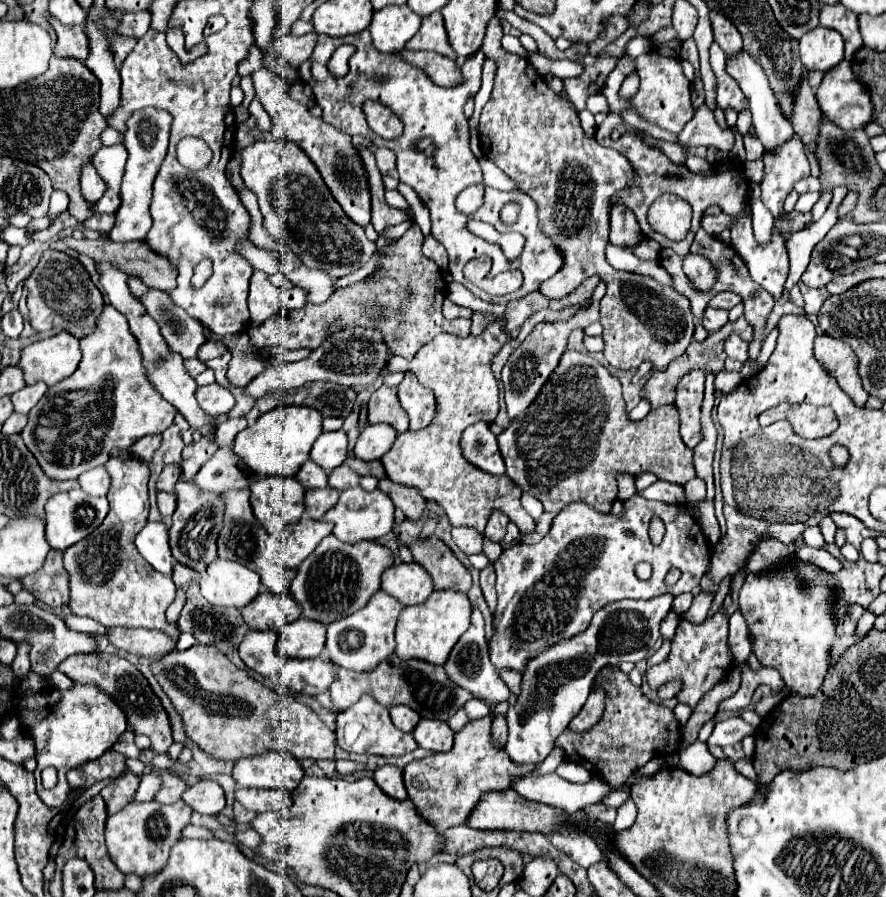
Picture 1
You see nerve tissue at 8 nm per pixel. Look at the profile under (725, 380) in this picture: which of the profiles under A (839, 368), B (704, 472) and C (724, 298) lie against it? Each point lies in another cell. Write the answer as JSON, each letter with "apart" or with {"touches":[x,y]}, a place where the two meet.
{"A":"apart","B":{"touches":[714,384]},"C":"apart"}

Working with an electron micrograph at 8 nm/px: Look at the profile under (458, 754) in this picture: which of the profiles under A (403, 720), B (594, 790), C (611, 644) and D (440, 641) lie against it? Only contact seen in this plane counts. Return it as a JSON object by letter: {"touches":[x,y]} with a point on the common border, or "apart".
{"A":"apart","B":{"touches":[519,778]},"C":{"touches":[512,762]},"D":"apart"}

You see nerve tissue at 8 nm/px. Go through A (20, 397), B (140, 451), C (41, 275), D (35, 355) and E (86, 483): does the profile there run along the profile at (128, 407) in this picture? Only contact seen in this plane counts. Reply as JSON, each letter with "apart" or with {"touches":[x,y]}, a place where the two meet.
{"A":{"touches":[38,401]},"B":{"touches":[142,436]},"C":{"touches":[96,325]},"D":{"touches":[75,370]},"E":{"touches":[89,469]}}

